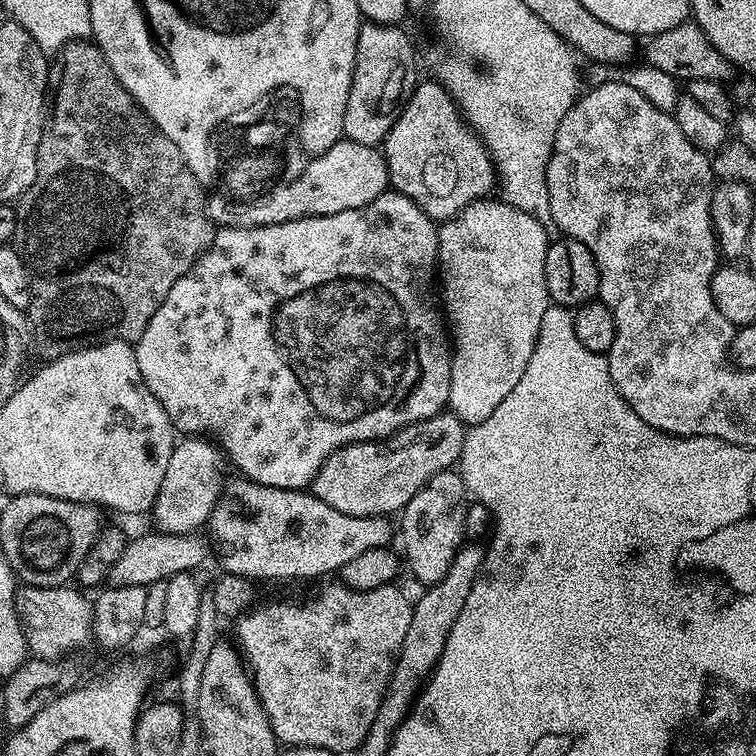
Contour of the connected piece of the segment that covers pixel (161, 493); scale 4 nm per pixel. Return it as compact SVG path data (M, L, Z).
M184 438L173 447L166 474L150 509L156 519L155 527L170 534L196 534L205 527L226 483L226 460L219 447L208 438Z

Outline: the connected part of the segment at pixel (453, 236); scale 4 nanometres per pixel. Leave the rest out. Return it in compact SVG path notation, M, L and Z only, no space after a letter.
M499 198L474 200L459 216L439 225L438 284L444 287L442 308L454 341L447 407L465 425L481 424L494 414L494 410L498 410L502 398L506 398L506 394L514 390L518 378L522 378L530 354L534 354L542 314L546 314L550 306L546 290L546 250L549 243L549 233L534 217Z

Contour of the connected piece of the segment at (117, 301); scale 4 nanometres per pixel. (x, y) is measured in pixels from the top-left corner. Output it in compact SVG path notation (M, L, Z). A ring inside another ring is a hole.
M91 39L72 40L59 53L60 81L55 81L54 96L56 92L56 105L51 105L50 121L40 144L40 159L36 162L35 187L40 188L36 196L36 208L32 208L30 197L23 197L20 201L20 216L16 218L16 235L14 247L19 252L22 262L32 279L32 300L27 318L31 323L32 345L35 355L41 356L41 361L56 360L59 356L65 356L68 352L85 346L107 342L110 340L122 340L135 342L140 339L142 330L154 318L154 310L162 306L166 294L178 282L178 278L184 275L196 265L196 260L212 244L214 225L208 219L206 207L205 185L190 170L190 166L182 158L178 146L166 138L160 129L137 108L135 101L128 95L112 73L108 59L102 54L102 50Z

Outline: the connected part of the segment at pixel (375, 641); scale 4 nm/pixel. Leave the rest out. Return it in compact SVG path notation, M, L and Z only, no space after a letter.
M332 582L321 583L324 585L305 604L264 604L261 608L253 607L243 613L235 621L237 624L234 640L252 677L252 684L256 687L256 697L260 700L264 716L281 745L297 748L321 748L322 750L330 750L333 754L340 754L340 752L352 754L366 738L366 734L380 709L380 703L384 701L384 693L388 691L388 681L392 678L396 657L400 655L400 647L406 638L406 630L410 630L413 601L407 600L396 589L396 586L379 588L378 590L354 590L339 582L328 583Z

